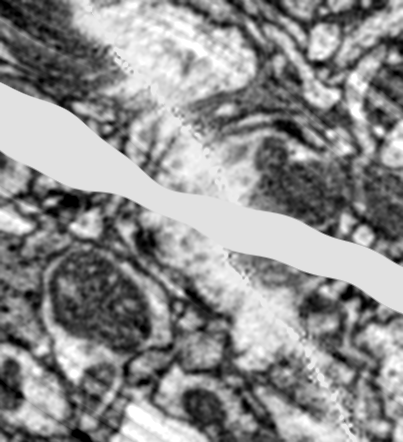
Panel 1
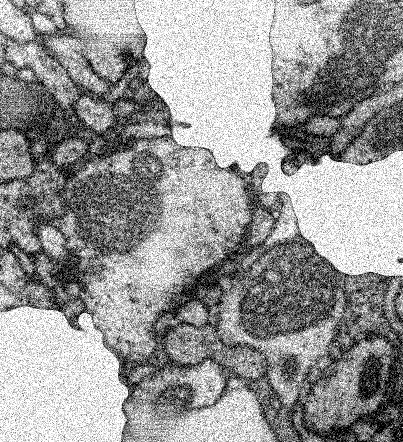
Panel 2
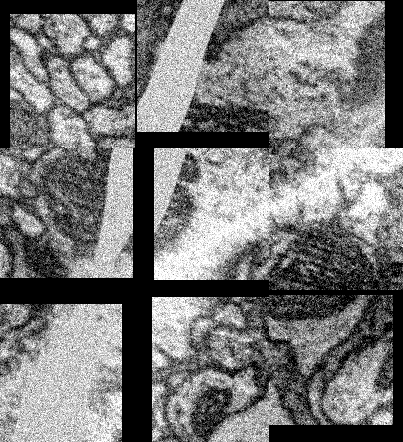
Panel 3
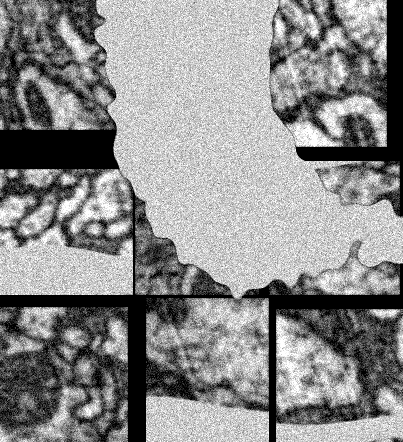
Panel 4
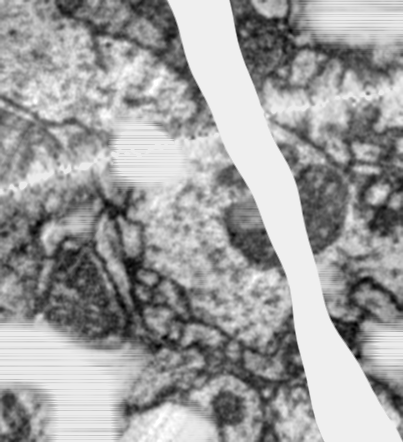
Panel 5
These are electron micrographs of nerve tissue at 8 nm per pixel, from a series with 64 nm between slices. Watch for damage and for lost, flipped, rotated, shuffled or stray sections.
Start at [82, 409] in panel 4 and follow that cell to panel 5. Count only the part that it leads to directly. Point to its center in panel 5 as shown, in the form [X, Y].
[375, 195]

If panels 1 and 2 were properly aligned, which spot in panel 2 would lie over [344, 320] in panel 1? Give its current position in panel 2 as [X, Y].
[54, 286]

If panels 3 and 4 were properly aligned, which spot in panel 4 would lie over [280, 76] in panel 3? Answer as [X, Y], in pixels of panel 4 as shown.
[263, 341]

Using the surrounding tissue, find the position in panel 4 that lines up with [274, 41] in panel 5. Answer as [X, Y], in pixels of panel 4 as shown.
[389, 346]

